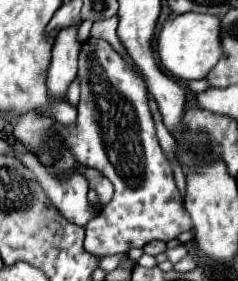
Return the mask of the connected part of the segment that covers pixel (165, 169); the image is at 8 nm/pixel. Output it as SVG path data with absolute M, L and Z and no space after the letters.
M89 36L83 44L81 44L81 50L79 50L79 86L81 86L81 106L89 106L89 108L77 108L79 116L77 116L77 122L75 126L61 126L57 124L57 128L61 130L61 134L67 138L67 144L71 146L71 152L75 154L75 158L79 158L79 162L83 162L85 166L91 166L95 170L99 170L101 174L105 174L105 178L111 180L111 184L115 186L115 194L111 198L111 202L103 208L103 212L91 220L87 226L85 226L85 250L93 256L109 256L109 254L125 254L129 248L143 248L149 240L163 240L163 242L169 242L173 240L177 234L185 232L185 230L191 230L191 220L189 220L189 214L185 212L183 208L183 202L181 202L181 196L179 196L179 190L175 186L175 180L173 180L173 170L171 170L171 164L169 160L165 158L159 142L157 142L157 136L155 136L155 124L153 124L153 118L151 118L151 112L149 112L149 106L147 106L147 96L145 96L145 84L143 80L131 70L131 66L127 66L123 62L123 58L109 46L109 42L105 40L97 40L93 36Z

